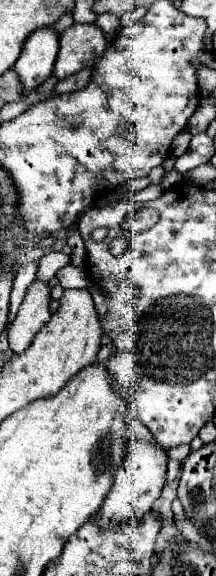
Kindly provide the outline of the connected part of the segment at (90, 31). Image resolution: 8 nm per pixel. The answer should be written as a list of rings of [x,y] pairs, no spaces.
[[[73,23],[63,31],[59,41],[59,55],[53,75],[65,79],[89,65],[93,65],[105,51],[107,37],[95,23]]]

